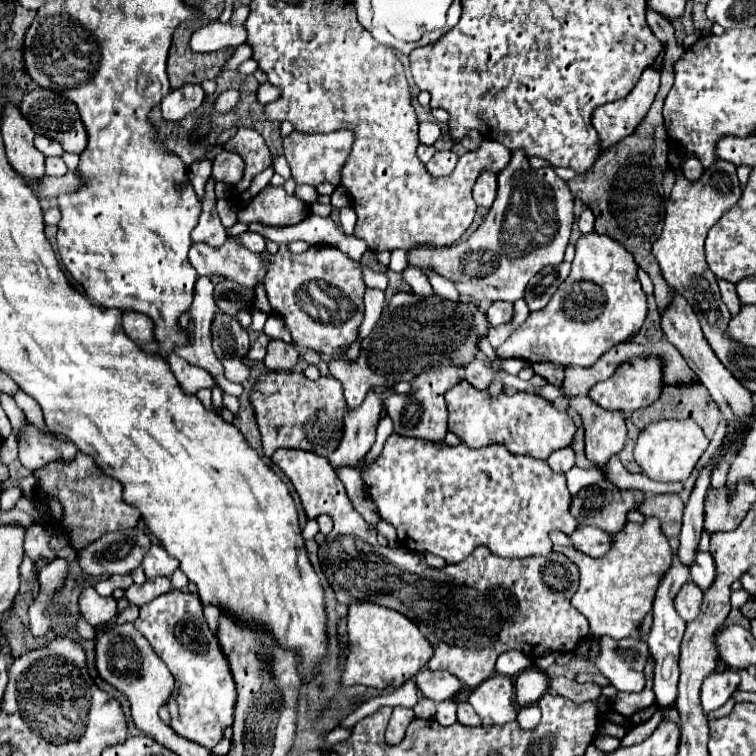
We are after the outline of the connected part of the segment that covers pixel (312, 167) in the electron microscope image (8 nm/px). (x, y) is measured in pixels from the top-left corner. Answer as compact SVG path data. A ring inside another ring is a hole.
M294 130L284 138L284 156L288 160L296 184L318 186L322 182L328 182L332 186L340 186L342 168L352 152L352 144L354 144L354 134L350 130L336 130L328 134L302 134Z

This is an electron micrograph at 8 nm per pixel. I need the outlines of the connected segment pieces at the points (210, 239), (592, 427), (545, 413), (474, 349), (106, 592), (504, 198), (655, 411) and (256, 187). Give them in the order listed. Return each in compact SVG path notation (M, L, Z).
M210 178L206 184L206 196L202 200L202 214L198 218L196 228L192 230L191 239L202 240L210 246L220 246L226 240L226 228L222 226L216 212L216 196L214 196L214 180Z
M572 396L570 408L580 414L586 428L586 458L592 464L604 466L612 456L622 452L628 436L622 412L600 410L588 396Z
M460 380L446 392L448 432L456 434L468 448L484 448L502 444L512 454L524 454L546 460L554 450L572 444L576 426L566 410L556 410L552 402L536 392L514 392L490 396L488 390L474 388L468 380Z
M396 292L388 300L388 304L382 312L382 318L376 322L374 330L364 338L364 342L360 346L360 356L354 362L348 362L344 358L332 358L328 362L330 374L342 382L346 404L350 408L356 408L366 398L368 390L386 388L386 386L388 386L388 390L392 390L398 382L412 382L414 376L418 376L418 374L422 374L422 370L426 370L428 362L434 364L440 358L448 358L452 362L452 358L456 358L458 352L462 352L462 350L466 350L466 358L472 360L478 354L478 340L488 334L488 328L490 328L490 324L486 322L486 314L472 302L464 302L464 300L452 302L442 296L420 296L416 292Z
M128 574L126 576L110 576L110 578L106 578L106 580L102 580L102 582L96 584L96 592L100 596L110 596L116 588L126 590L130 584L132 584L132 578Z
M512 150L512 158L504 170L498 172L498 194L492 206L492 212L488 212L486 222L480 224L480 228L464 242L450 246L450 248L430 248L426 250L410 250L408 262L412 266L430 266L436 268L442 276L454 282L458 292L466 298L472 298L474 302L516 302L524 296L526 286L538 270L542 270L548 264L560 264L564 260L564 250L568 246L570 230L574 222L574 196L566 182L556 176L554 168L532 168L528 164L528 158L524 150Z
M696 382L664 386L660 398L654 404L630 414L630 420L638 430L644 430L648 424L666 418L676 418L676 420L692 418L704 430L704 434L712 438L720 414L718 414L718 406L710 402L708 390Z
M270 166L270 168L266 168L264 172L260 172L258 176L254 176L254 180L252 180L252 186L250 186L250 190L248 190L248 194L250 196L254 196L254 194L258 194L268 182L270 182L270 178L272 178L272 174L274 174L274 168Z

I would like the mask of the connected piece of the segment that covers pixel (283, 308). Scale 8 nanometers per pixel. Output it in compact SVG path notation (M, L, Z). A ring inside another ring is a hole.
M280 246L278 254L268 254L264 252L262 258L270 258L270 270L266 272L264 286L268 300L278 316L284 318L290 334L292 334L292 344L298 348L312 348L320 354L328 356L344 356L344 350L356 340L358 326L362 322L364 314L364 290L366 284L362 280L360 266L354 266L346 254L340 250L334 250L332 246L312 246L302 254L292 254L286 250L286 246ZM310 282L318 284L328 284L332 288L338 288L350 302L354 310L338 310L336 302L330 296L322 296L322 300L302 300L302 288L308 286Z

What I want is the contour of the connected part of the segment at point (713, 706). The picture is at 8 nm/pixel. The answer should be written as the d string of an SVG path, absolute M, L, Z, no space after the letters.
M734 670L714 672L710 678L706 678L706 682L702 686L702 708L704 708L704 712L714 712L720 706L724 706L726 700L736 692L738 682L740 682L740 676Z

